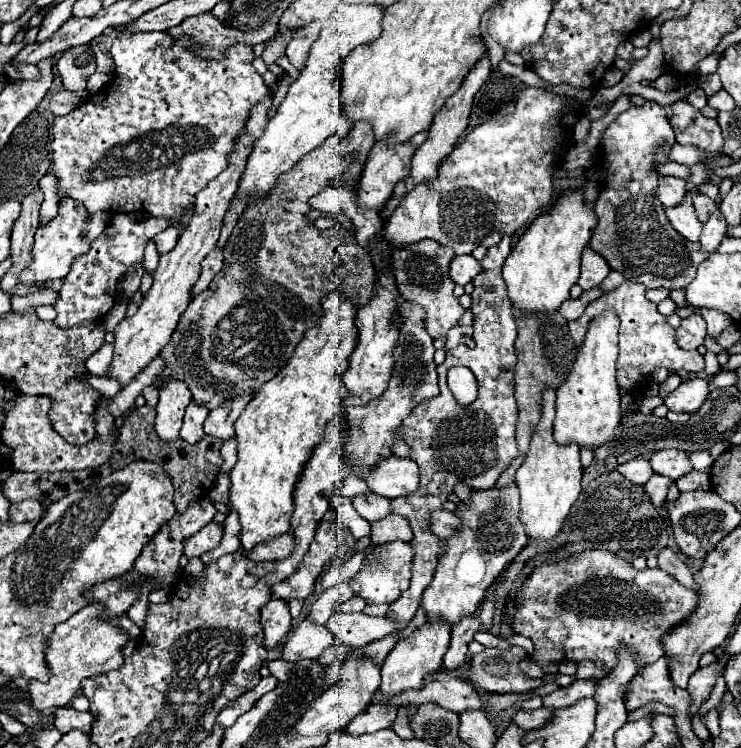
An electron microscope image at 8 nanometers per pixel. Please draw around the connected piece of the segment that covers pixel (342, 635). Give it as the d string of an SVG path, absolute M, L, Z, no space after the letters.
M336 613L326 625L334 633L336 643L356 649L372 641L380 641L400 629L400 625L390 617L372 617L366 613Z

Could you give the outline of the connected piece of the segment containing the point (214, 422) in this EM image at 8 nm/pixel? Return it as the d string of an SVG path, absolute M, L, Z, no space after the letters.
M238 397L236 401L226 401L220 409L210 411L208 419L204 421L204 433L228 441L234 437L234 421L240 417L244 407L248 405L248 397Z

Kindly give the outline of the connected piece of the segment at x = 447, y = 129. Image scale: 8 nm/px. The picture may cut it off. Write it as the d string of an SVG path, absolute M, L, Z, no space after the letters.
M484 53L484 55L480 57L480 61L476 61L474 67L468 71L468 75L464 77L460 89L458 89L452 97L448 97L448 101L444 103L444 107L440 109L440 113L436 113L436 117L434 117L430 129L428 129L428 139L416 149L416 153L414 153L414 157L412 157L410 177L414 179L414 185L428 183L428 181L432 181L432 179L438 175L440 161L452 153L452 149L456 147L456 143L458 143L460 137L464 135L464 131L466 131L466 127L468 127L468 117L470 117L470 109L472 109L474 95L476 95L478 89L484 85L484 81L488 79L490 71L492 71L492 63L490 63L488 53Z

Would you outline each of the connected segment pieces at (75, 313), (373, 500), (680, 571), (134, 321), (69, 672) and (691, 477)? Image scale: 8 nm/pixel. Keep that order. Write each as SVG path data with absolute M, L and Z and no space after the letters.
M114 215L112 223L92 243L92 249L88 253L84 253L84 257L78 257L72 263L70 273L62 279L62 287L60 287L56 303L54 303L54 309L58 313L54 323L62 329L72 329L86 321L100 321L114 307L116 297L120 297L122 275L136 261L144 259L146 241L154 239L166 227L170 227L170 223L160 217L132 221L130 215Z
M374 493L370 495L356 495L354 497L354 505L356 505L356 511L370 523L374 521L382 521L384 517L388 517L392 513L392 505L390 505L390 499L384 499L384 497L378 497Z
M664 547L664 549L658 553L658 567L664 569L666 573L670 573L670 575L672 575L676 581L680 581L684 587L698 591L698 585L696 585L696 581L694 581L692 571L688 569L688 565L686 565L670 547Z
M266 97L260 105L256 105L252 109L252 117L248 119L246 133L236 141L234 151L230 153L228 169L224 169L200 193L196 193L196 213L192 217L192 223L188 223L188 227L182 231L176 247L172 251L160 255L160 263L154 273L152 289L142 299L136 315L120 321L120 325L116 327L116 331L114 331L114 359L110 363L108 377L116 379L122 387L126 387L142 369L146 369L156 359L160 349L170 341L172 331L176 329L182 313L186 311L188 303L192 301L192 295L188 293L188 289L192 287L192 281L196 281L196 277L200 275L200 261L218 243L220 227L222 227L224 215L230 207L230 201L240 187L240 177L246 169L246 159L252 151L256 137L260 137L266 129L266 123L268 123L266 111L270 105L272 105L272 99Z
M104 603L86 605L84 609L76 611L70 619L56 625L52 637L48 639L48 667L52 669L52 677L46 685L40 681L30 681L30 695L32 705L40 711L48 707L66 707L82 689L82 681L112 669L120 669L124 663L124 645L128 643L128 633L118 625L108 625L108 619L102 617L106 611Z
M692 471L684 477L680 477L676 481L676 487L686 493L686 491L696 491L696 489L710 489L710 475L708 473L700 473L700 471Z

